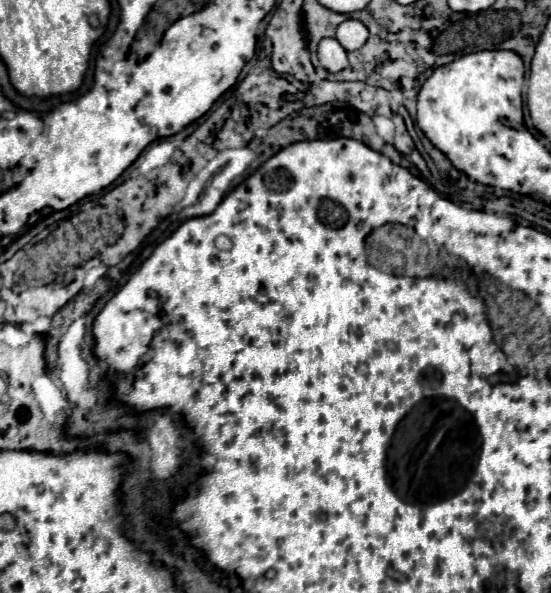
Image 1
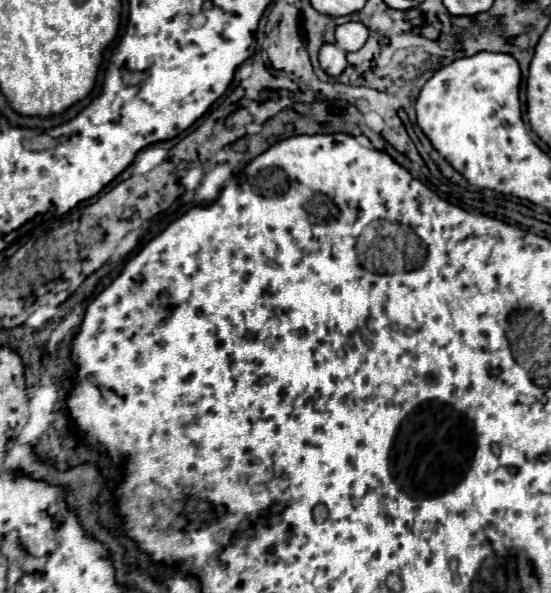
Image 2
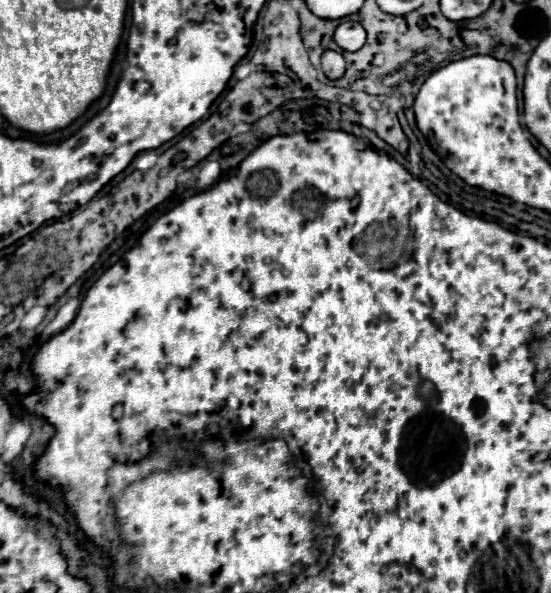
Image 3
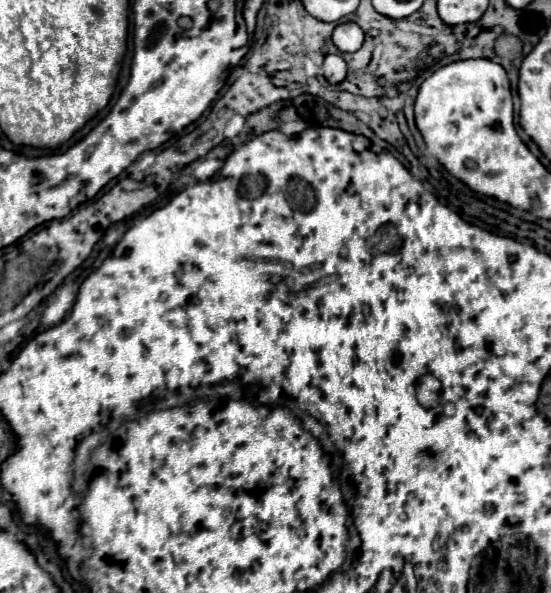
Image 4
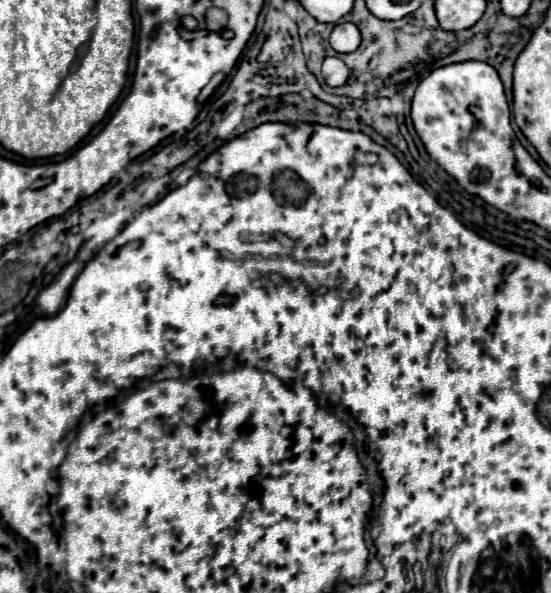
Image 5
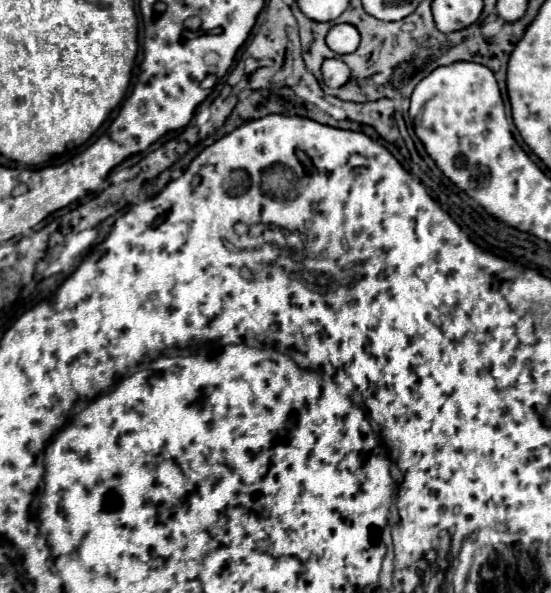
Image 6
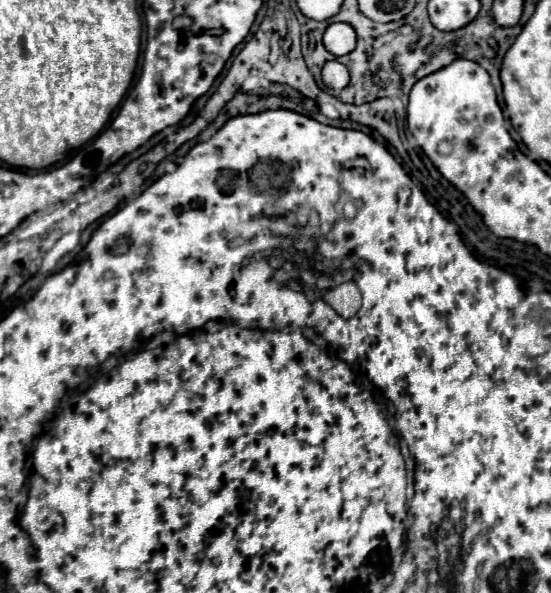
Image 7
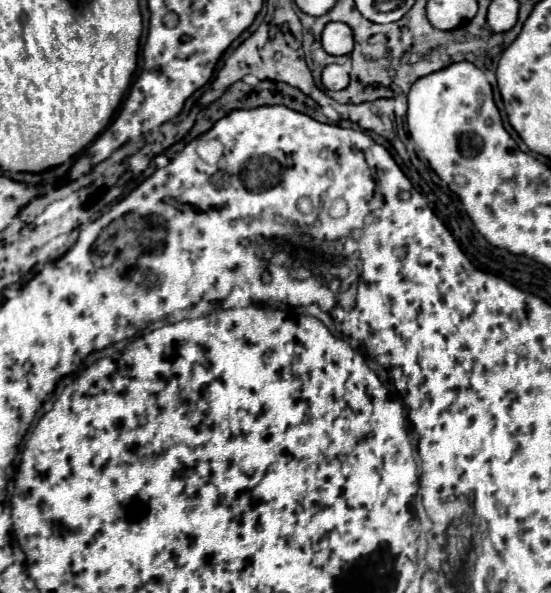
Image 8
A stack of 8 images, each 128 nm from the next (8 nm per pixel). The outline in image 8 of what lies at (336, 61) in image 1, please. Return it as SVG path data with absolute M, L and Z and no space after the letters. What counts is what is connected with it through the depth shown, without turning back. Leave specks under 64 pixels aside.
M328 64L322 72L322 84L326 90L344 90L348 86L348 72L340 64Z

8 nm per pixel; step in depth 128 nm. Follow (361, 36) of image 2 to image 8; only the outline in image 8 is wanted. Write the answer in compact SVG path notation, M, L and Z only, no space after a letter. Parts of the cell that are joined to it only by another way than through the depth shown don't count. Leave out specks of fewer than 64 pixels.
M330 22L322 32L322 48L332 56L350 54L354 48L352 30L344 22Z

